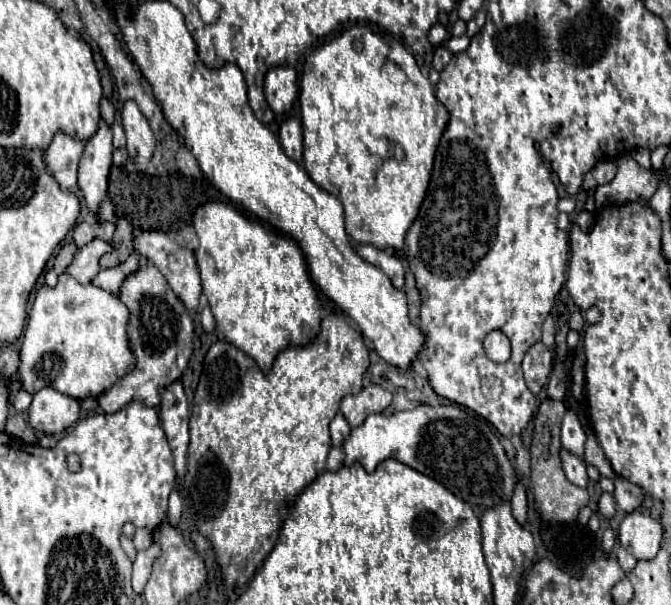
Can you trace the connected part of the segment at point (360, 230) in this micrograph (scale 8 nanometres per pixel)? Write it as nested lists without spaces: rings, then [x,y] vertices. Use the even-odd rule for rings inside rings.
[[[354,26],[343,31],[340,36],[325,43],[318,50],[314,50],[306,58],[302,80],[300,80],[300,98],[298,100],[300,100],[302,128],[304,128],[304,168],[320,188],[334,194],[342,202],[344,214],[346,214],[346,232],[348,232],[348,236],[354,238],[360,244],[372,244],[376,248],[386,248],[386,246],[402,248],[406,230],[410,228],[410,224],[418,216],[418,208],[424,200],[424,194],[426,194],[426,188],[428,188],[428,182],[430,182],[434,154],[436,154],[438,142],[442,138],[442,132],[446,130],[446,122],[450,120],[448,110],[438,102],[430,80],[422,76],[412,52],[404,43],[391,35],[378,35],[372,32],[368,26]]]

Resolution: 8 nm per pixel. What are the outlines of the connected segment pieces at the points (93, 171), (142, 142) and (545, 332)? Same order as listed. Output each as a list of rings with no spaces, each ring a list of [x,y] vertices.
[[[100,120],[98,132],[86,142],[78,168],[78,186],[84,194],[92,220],[98,220],[100,204],[108,194],[112,150],[112,130],[104,120]]]
[[[128,100],[122,108],[122,126],[128,140],[126,150],[134,160],[136,168],[144,170],[154,152],[154,136],[144,114],[138,110],[134,100]]]
[[[548,316],[542,326],[542,344],[548,348],[554,348],[554,320],[552,320],[552,316]]]

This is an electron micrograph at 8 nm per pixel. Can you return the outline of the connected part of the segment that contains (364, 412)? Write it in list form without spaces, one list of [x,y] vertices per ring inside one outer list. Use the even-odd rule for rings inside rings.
[[[366,384],[362,392],[348,394],[340,402],[340,412],[346,416],[352,428],[360,426],[368,414],[384,412],[392,404],[392,392],[384,390],[378,384]]]

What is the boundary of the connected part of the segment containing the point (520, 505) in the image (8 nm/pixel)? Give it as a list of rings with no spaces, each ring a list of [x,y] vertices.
[[[518,482],[512,494],[512,514],[518,520],[518,524],[526,522],[526,492],[524,486]]]

